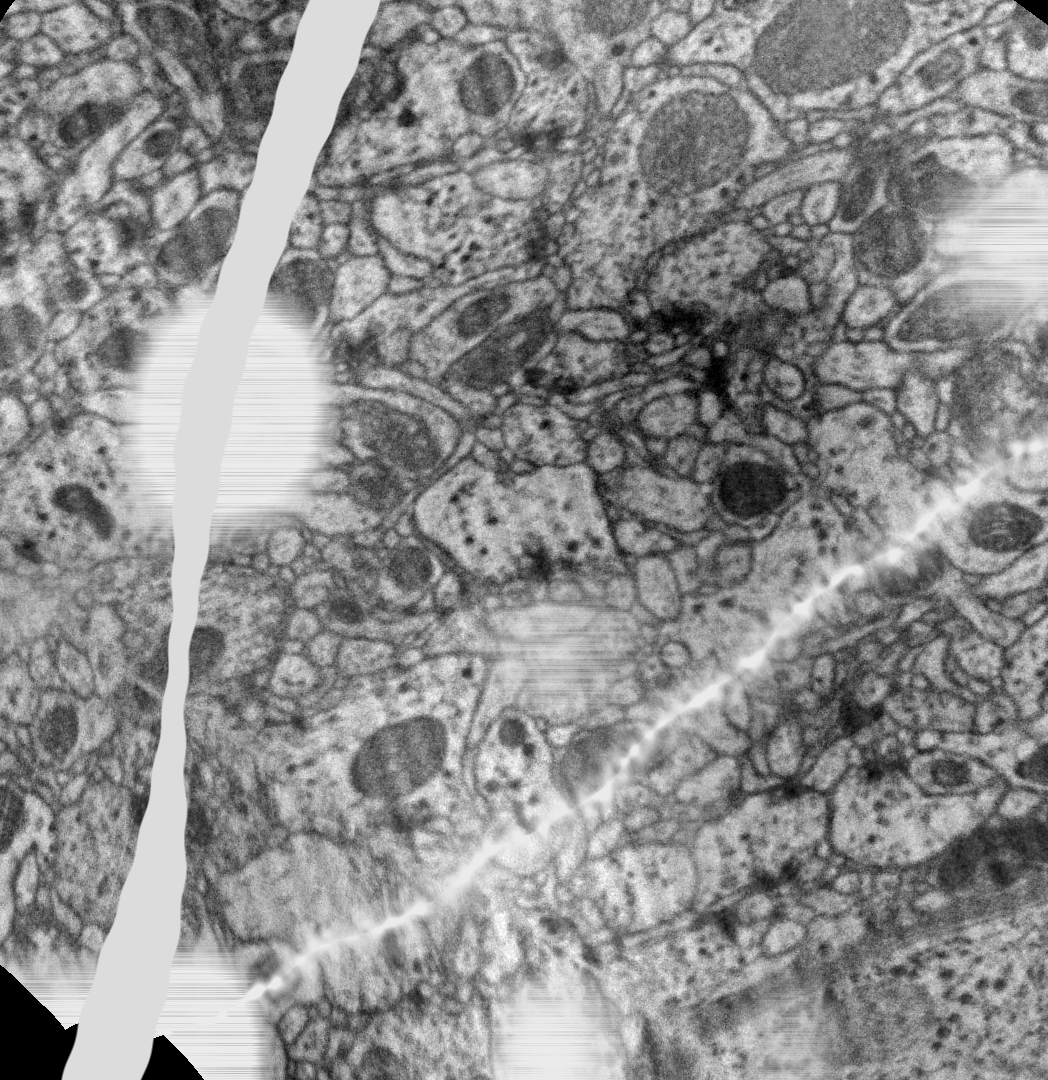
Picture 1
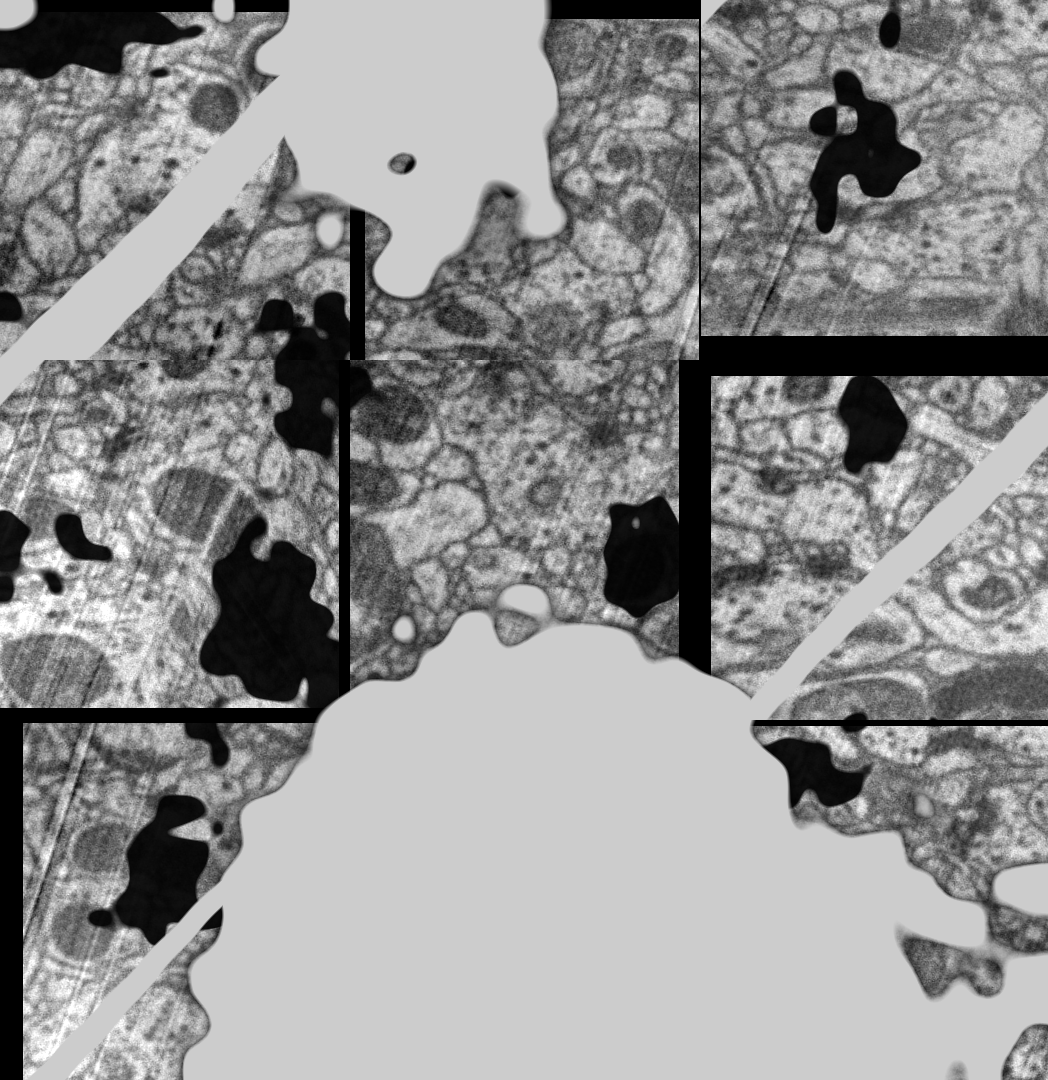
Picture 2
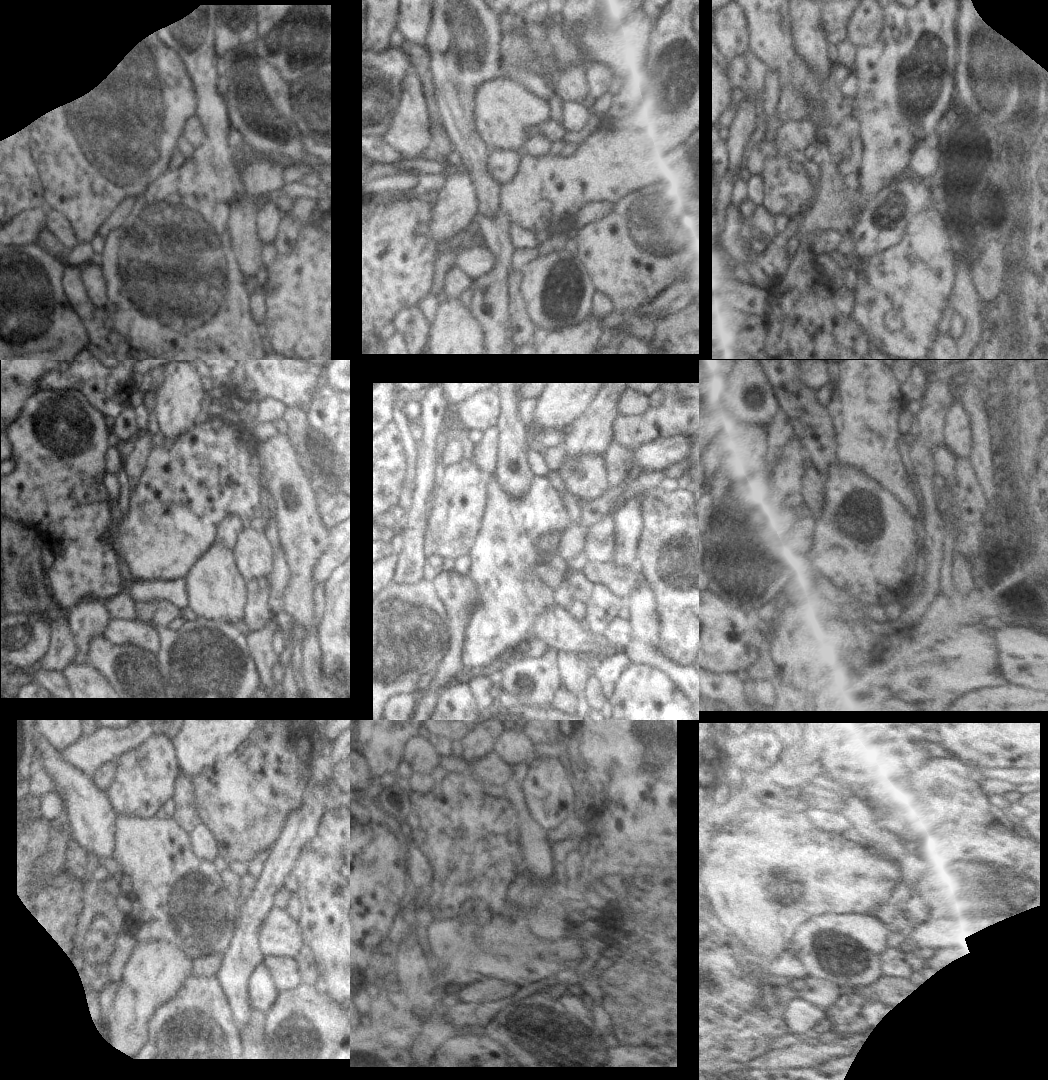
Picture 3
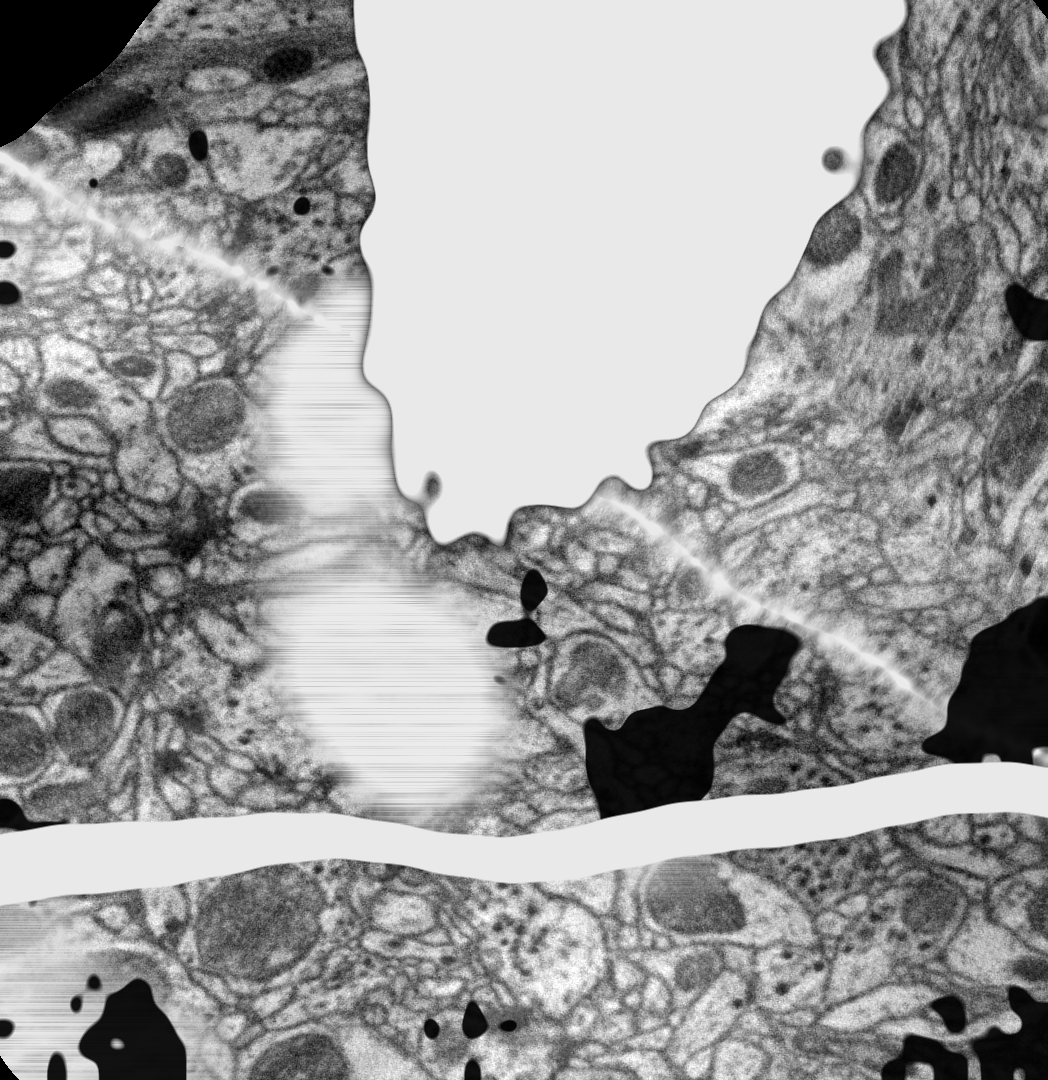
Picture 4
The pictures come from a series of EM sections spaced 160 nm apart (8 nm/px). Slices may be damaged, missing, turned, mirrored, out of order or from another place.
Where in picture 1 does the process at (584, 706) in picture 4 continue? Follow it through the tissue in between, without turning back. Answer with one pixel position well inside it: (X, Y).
(409, 438)

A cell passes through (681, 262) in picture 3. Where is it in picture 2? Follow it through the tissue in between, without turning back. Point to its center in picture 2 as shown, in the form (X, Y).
(3, 337)

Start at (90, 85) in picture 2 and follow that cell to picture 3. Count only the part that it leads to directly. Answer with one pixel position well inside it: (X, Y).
(456, 519)

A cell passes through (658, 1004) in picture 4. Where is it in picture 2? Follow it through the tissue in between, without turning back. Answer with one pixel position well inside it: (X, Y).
(613, 158)

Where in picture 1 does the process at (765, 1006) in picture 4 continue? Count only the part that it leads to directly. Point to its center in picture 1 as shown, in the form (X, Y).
(94, 243)

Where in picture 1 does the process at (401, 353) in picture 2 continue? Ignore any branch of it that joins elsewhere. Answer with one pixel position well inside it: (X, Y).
(596, 324)

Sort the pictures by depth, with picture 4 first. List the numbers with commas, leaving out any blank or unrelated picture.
4, 3, 1, 2

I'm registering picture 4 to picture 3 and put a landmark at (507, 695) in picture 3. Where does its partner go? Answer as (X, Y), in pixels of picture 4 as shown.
(659, 579)

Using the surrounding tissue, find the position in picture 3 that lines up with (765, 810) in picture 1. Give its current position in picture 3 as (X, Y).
(844, 409)

